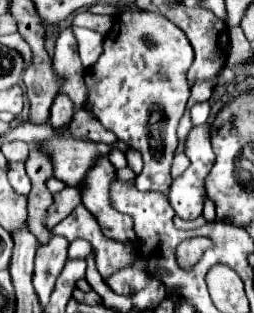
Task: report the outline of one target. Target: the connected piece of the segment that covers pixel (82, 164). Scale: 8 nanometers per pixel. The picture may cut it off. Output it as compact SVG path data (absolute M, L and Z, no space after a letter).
M61 135L49 139L45 143L45 149L49 151L55 165L55 177L71 187L85 179L87 171L95 165L95 159L107 157L115 147L107 143L77 141L71 135Z

